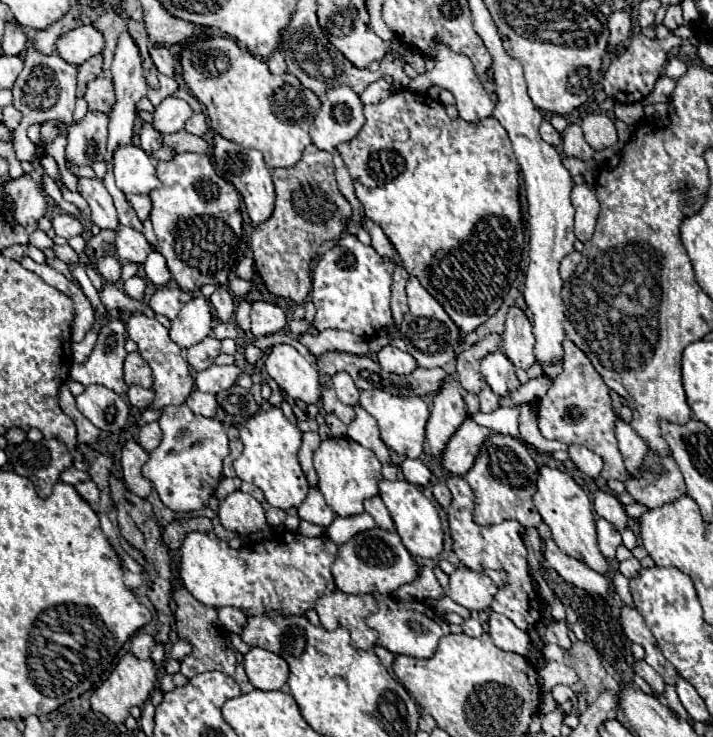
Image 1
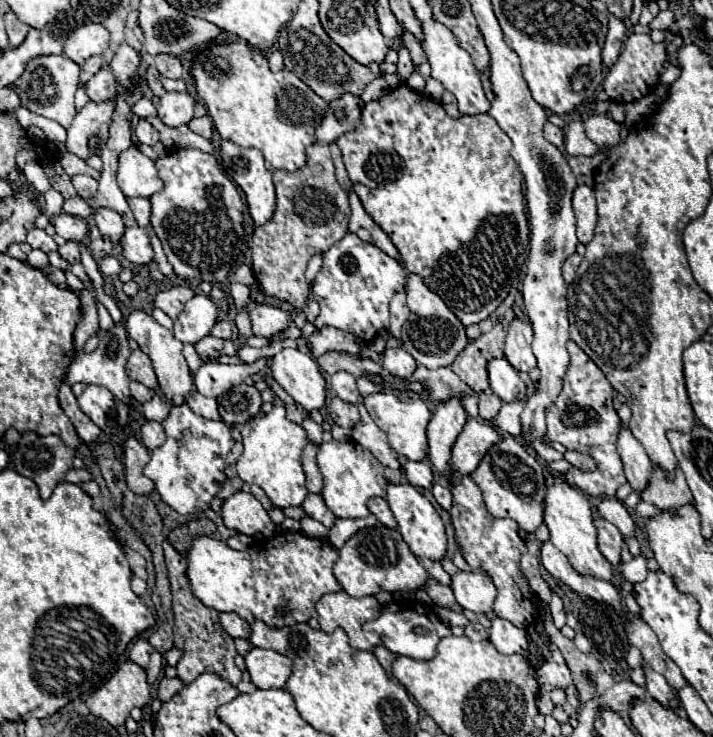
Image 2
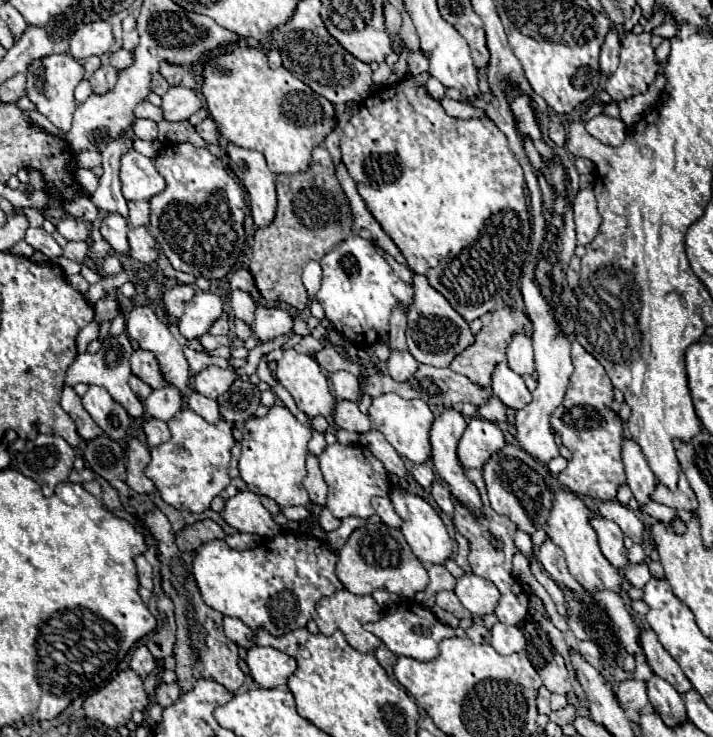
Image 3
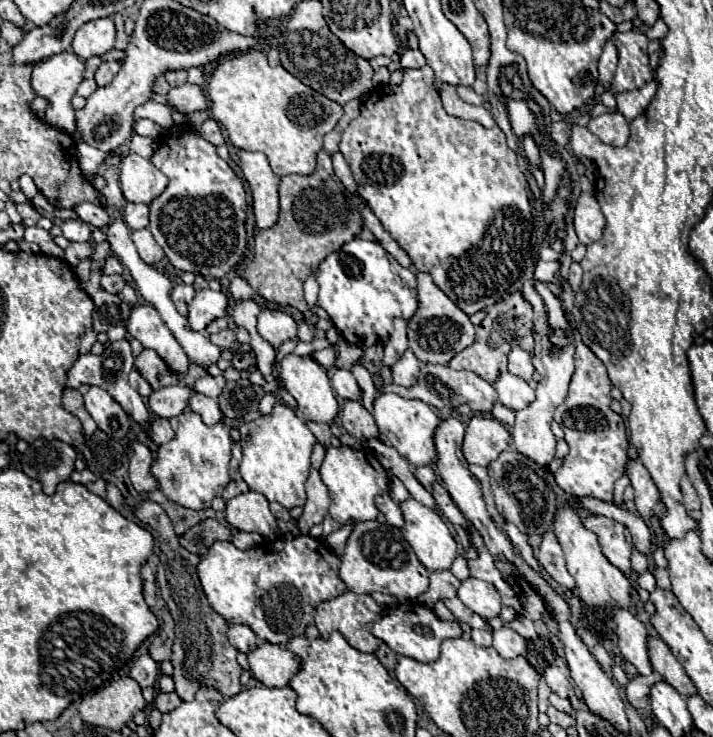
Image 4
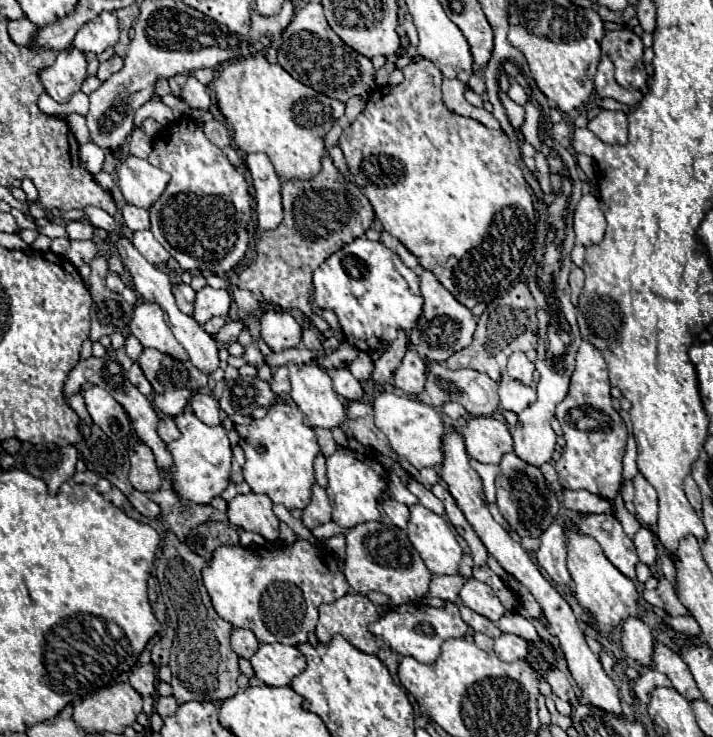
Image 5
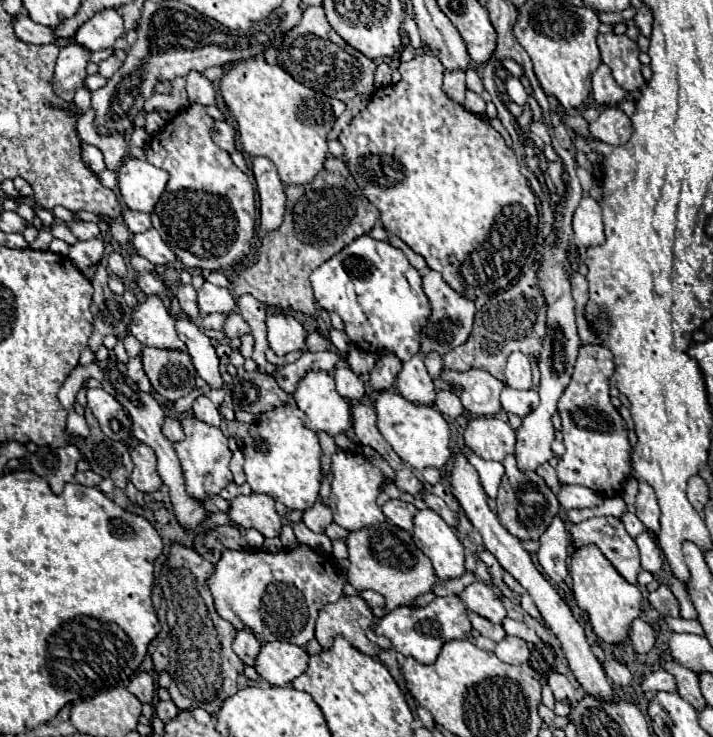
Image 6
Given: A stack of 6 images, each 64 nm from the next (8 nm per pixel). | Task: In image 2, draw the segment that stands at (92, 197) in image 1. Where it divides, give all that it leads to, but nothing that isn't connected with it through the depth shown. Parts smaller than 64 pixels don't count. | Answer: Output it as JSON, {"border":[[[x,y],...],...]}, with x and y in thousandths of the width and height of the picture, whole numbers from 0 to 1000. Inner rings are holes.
{"border":[[[104,239],[104,242],[101,242],[101,250],[104,250],[107,261],[109,261],[118,271],[123,271],[123,269],[129,269],[129,266],[137,263],[137,244],[132,244],[132,242],[126,242],[126,239]],[[149,280],[132,282],[132,301],[135,301],[140,318],[154,320],[157,328],[165,328],[168,320],[174,318],[174,301],[171,301],[168,290],[149,282]]]}

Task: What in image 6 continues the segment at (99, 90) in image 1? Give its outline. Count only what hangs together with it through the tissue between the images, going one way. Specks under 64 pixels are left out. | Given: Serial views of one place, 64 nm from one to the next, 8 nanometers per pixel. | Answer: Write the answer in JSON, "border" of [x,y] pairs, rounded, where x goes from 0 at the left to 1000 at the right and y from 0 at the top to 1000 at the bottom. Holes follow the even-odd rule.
{"border":[[[160,68],[160,73],[151,81],[140,84],[140,98],[137,100],[146,103],[146,106],[157,106],[160,98],[165,98],[165,92],[174,87],[174,79],[177,79],[174,68]]]}

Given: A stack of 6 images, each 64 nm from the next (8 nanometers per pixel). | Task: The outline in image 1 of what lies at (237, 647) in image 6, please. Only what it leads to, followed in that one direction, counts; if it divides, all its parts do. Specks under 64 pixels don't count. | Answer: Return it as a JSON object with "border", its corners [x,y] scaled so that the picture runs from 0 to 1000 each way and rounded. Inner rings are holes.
{"border":[[[325,822],[306,825],[306,839],[309,839],[309,844],[311,844],[311,849],[317,855],[331,858],[331,860],[337,860],[342,847],[345,847],[345,833],[339,828],[334,828],[334,825],[325,825]]]}

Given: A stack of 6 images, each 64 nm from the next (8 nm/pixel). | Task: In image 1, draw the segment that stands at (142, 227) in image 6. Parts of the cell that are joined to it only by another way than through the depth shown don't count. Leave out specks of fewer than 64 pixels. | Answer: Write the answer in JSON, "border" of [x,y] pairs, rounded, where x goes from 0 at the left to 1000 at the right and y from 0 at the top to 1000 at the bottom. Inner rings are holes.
{"border":[[[180,263],[177,271],[180,271],[182,280],[191,285],[191,290],[194,290],[196,299],[205,299],[205,296],[208,296],[213,277],[210,277],[210,269],[208,269],[205,263]]]}

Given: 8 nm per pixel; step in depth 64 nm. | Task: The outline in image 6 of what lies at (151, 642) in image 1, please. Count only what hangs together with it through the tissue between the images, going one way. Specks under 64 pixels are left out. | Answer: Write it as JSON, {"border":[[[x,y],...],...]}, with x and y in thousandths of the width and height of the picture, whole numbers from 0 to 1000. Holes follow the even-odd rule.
{"border":[[[196,912],[182,923],[180,936],[196,950],[196,953],[213,953],[216,944],[216,915]]]}

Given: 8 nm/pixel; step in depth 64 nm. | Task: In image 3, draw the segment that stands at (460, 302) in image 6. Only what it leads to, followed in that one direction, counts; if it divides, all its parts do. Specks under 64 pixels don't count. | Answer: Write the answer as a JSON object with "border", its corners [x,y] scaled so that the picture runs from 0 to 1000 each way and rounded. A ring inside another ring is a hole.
{"border":[[[581,372],[578,377],[578,391],[581,391],[581,404],[572,421],[572,445],[569,445],[569,461],[572,461],[572,478],[589,491],[600,494],[609,499],[626,499],[631,491],[662,467],[665,456],[654,440],[654,434],[612,396],[597,374]]]}

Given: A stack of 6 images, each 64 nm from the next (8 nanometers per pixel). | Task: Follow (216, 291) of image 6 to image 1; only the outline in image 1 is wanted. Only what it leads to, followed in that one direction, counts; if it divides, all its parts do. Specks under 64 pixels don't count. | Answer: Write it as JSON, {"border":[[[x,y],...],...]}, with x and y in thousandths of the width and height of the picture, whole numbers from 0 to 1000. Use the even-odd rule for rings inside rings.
{"border":[[[275,402],[266,407],[247,434],[238,440],[238,459],[255,472],[264,475],[281,467],[297,448],[297,418],[292,415],[286,402]]]}

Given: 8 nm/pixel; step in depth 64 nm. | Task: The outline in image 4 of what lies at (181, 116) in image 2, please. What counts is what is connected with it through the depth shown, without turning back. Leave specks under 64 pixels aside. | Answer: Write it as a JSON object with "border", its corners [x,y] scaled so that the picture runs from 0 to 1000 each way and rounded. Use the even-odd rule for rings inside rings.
{"border":[[[258,114],[250,119],[238,119],[233,133],[236,133],[236,144],[252,155],[289,149],[289,133],[275,114]]]}

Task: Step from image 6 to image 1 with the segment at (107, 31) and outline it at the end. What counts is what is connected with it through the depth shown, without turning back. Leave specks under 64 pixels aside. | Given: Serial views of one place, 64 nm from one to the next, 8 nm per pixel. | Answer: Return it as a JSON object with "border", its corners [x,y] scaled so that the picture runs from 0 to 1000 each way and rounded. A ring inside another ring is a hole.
{"border":[[[109,35],[79,54],[79,73],[95,87],[118,87],[146,65],[143,46],[129,35]]]}

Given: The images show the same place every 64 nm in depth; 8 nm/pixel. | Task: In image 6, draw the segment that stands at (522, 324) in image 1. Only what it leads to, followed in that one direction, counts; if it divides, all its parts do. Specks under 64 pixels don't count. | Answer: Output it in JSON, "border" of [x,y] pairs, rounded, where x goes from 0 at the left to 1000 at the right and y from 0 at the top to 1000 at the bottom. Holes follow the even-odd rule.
{"border":[[[712,483],[712,494],[707,502],[710,521],[729,529],[746,526],[746,502],[738,483]]]}

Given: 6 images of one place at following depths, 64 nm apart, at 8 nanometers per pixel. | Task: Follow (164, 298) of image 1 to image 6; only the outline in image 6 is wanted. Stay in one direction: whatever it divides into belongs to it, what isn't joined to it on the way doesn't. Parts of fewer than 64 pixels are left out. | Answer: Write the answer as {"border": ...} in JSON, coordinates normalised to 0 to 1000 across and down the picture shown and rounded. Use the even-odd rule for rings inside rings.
{"border":[[[252,385],[244,396],[252,410],[252,418],[264,426],[264,431],[278,434],[278,412],[275,412],[275,393],[266,385]]]}

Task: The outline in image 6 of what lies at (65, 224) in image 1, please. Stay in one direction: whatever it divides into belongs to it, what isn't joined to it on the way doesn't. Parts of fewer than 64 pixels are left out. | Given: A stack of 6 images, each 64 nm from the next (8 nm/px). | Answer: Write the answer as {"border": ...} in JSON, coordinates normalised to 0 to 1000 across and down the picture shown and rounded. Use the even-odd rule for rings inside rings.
{"border":[[[104,299],[98,304],[98,312],[107,320],[107,326],[129,326],[140,318],[135,301],[115,301],[115,299]]]}

